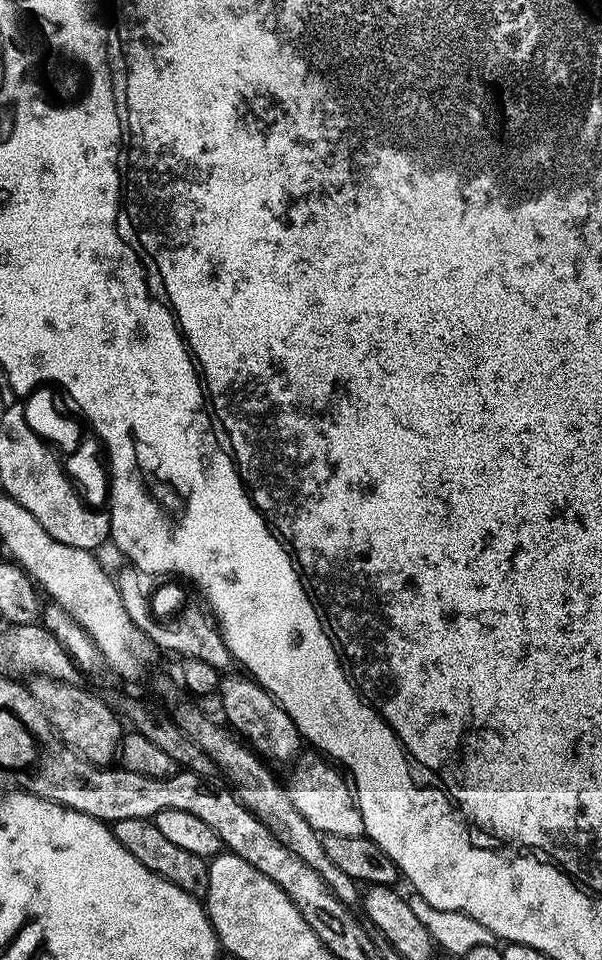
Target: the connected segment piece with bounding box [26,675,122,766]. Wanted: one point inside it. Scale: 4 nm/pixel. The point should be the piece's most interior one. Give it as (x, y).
(84, 723)

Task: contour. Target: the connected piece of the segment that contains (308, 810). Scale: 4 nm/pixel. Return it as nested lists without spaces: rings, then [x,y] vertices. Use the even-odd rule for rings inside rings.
[[[301,755],[295,761],[297,764],[292,772],[292,781],[286,784],[288,796],[298,810],[298,814],[302,814],[302,818],[306,818],[306,822],[310,822],[310,826],[314,826],[316,831],[324,836],[364,835],[364,823],[360,808],[356,804],[356,793],[346,779],[345,773],[323,755],[311,755]]]

